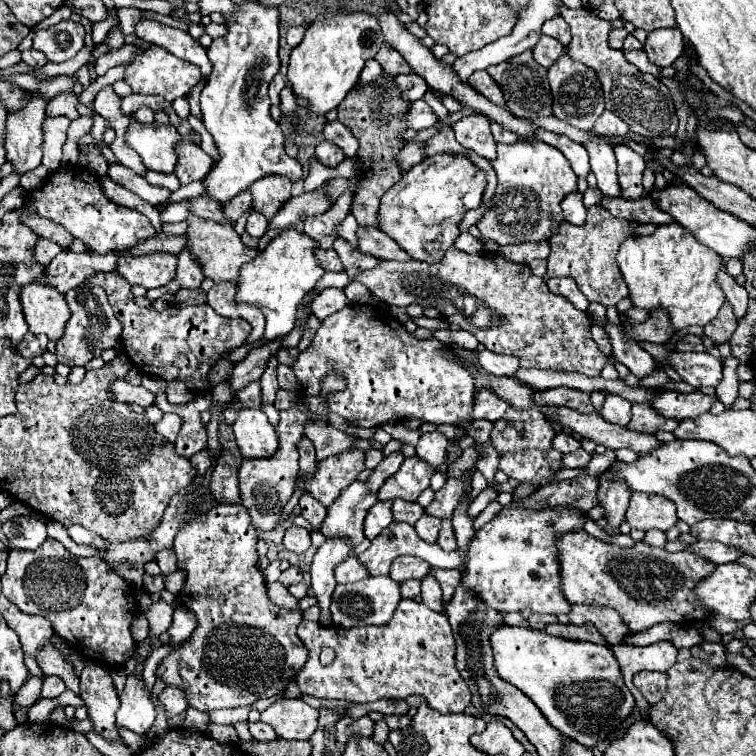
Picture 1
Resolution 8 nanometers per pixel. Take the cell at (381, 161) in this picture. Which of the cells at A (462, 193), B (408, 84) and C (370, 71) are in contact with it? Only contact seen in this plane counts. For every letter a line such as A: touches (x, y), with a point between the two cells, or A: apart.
A: touches (382, 198)
B: touches (400, 90)
C: touches (372, 80)

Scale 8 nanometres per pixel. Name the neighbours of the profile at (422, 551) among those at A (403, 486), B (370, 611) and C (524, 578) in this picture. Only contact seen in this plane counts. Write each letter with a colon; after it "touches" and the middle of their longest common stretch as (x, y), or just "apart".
A: apart
B: touches (378, 575)
C: touches (466, 561)

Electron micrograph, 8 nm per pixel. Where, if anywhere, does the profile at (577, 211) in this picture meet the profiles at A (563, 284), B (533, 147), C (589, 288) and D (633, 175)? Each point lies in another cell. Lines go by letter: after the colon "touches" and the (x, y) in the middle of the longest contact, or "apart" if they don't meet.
A: apart
B: touches (561, 203)
C: touches (578, 225)
D: apart

